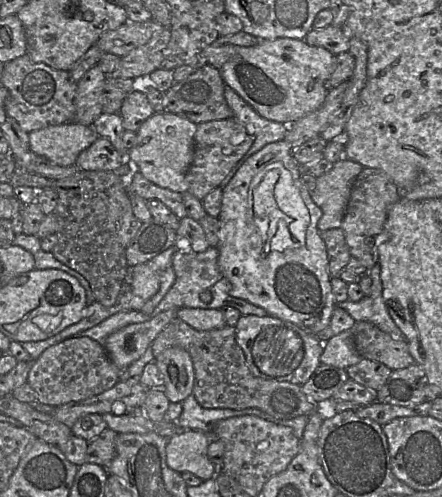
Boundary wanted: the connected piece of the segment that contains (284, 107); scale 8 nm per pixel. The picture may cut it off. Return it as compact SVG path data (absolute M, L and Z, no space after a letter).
M277 38L260 40L254 46L241 47L221 68L225 85L236 91L255 111L265 119L290 125L319 109L328 93L328 80L335 68L335 56L318 46L310 46L305 40Z

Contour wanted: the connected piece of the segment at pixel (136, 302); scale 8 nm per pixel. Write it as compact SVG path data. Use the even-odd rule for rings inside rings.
M142 263L128 267L125 284L127 284L127 292L124 296L122 296L122 293L119 296L119 311L128 306L132 307L132 310L141 311L144 302L150 300L159 291L160 277L148 263ZM130 290L137 297L129 302Z

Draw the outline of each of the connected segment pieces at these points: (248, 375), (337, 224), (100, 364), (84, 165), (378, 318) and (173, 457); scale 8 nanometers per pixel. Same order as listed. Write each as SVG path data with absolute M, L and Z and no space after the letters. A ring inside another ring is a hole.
M177 317L151 345L155 358L170 347L182 348L190 354L195 371L193 395L204 408L256 408L278 419L309 416L318 408L302 392L301 385L256 377L249 369L244 351L237 343L235 327L226 325L221 329L198 331Z
M342 158L332 169L316 180L316 187L310 193L314 203L322 210L318 230L324 232L340 228L350 199L354 182L363 166Z
M86 336L69 337L45 349L34 361L28 373L27 384L35 391L38 402L57 407L111 389L121 380L121 373L99 342Z
M98 137L79 154L76 166L80 170L115 171L125 161L126 156L119 153L107 138Z
M379 263L368 270L372 280L371 292L357 302L347 300L336 304L348 312L355 322L370 322L395 340L405 340L403 332L391 318L382 296L381 269Z
M184 430L168 439L167 465L178 473L190 472L203 481L215 476L215 465L208 457L212 436L198 430Z

